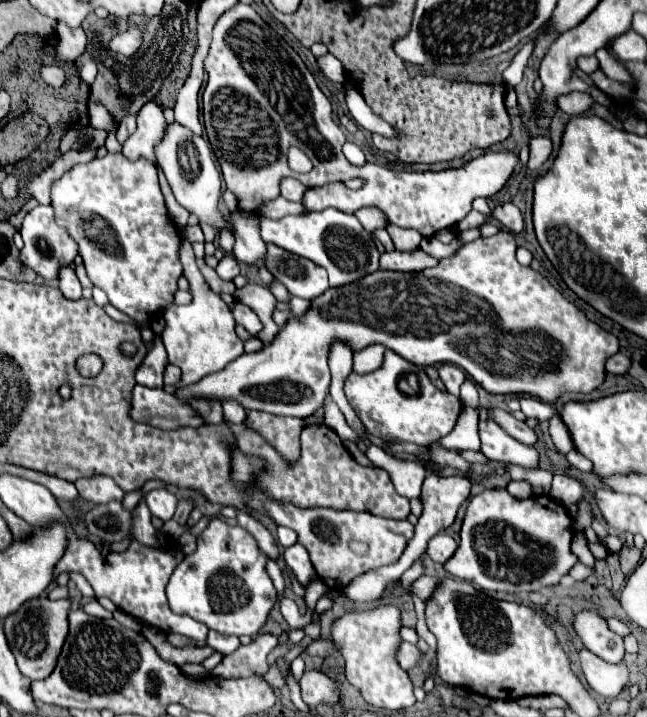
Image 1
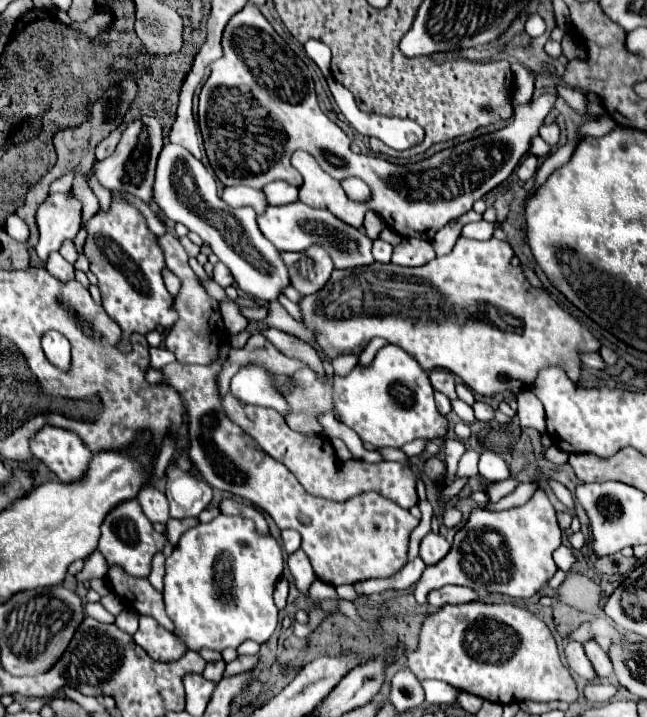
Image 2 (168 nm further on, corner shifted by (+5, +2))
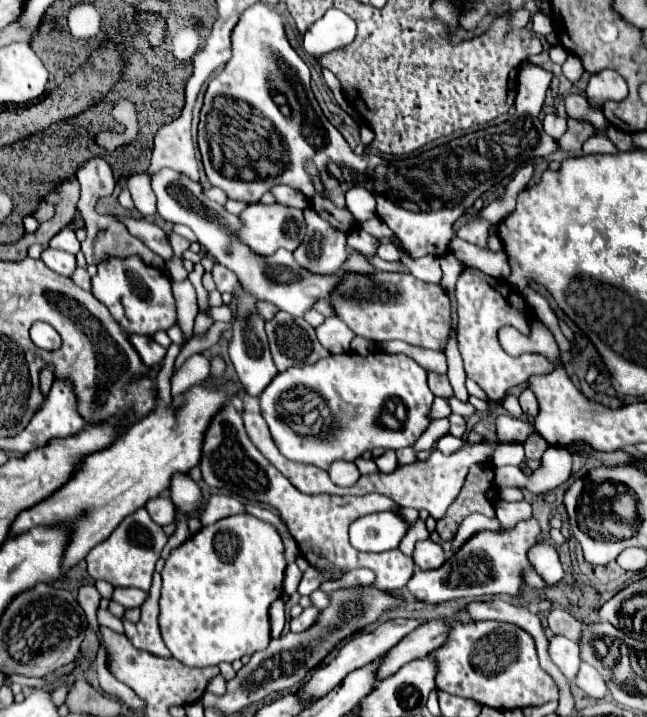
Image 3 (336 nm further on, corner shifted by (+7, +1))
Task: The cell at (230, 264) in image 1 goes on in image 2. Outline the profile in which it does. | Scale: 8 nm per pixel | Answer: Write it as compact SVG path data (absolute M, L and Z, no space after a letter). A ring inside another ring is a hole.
M222 262L214 264L214 282L218 282L222 288L228 288L228 286L234 284L232 274L226 270L226 266Z

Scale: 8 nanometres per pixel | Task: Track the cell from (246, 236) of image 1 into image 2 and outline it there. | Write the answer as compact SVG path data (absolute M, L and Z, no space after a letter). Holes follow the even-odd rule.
M166 144L160 152L156 166L156 180L152 186L154 202L166 218L184 224L190 232L196 232L204 244L228 266L238 288L258 302L276 302L284 288L290 286L288 266L280 258L280 252L264 238L256 224L256 212L250 206L242 208L242 220L236 220L236 212L218 196L216 178L200 160L196 160L186 148Z

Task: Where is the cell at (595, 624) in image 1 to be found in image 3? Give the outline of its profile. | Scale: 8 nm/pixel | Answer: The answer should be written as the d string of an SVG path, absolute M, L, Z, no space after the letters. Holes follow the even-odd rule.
M582 661L580 671L578 671L574 683L576 683L580 689L584 689L590 697L594 697L594 699L602 699L602 697L606 695L606 691L608 691L608 687L606 687L602 675L600 675L592 665L588 665L586 661Z

